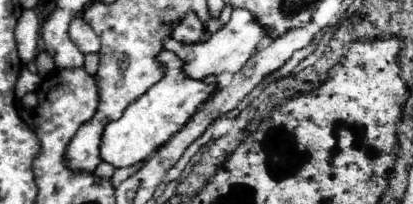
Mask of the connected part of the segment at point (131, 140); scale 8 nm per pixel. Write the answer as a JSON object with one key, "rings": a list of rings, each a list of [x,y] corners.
{"rings":[[[162,50],[158,60],[166,66],[166,76],[154,84],[138,102],[130,104],[122,118],[116,122],[108,122],[102,132],[102,150],[100,158],[114,168],[128,168],[142,160],[146,160],[152,152],[164,146],[176,132],[180,132],[186,122],[194,116],[198,104],[210,100],[218,92],[218,84],[202,84],[198,80],[190,80],[182,74],[182,64],[174,52]]]}

